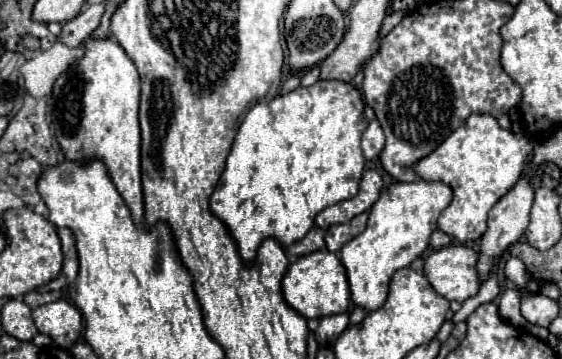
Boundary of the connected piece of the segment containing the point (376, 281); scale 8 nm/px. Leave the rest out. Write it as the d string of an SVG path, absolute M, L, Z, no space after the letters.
M424 180L394 182L380 194L378 202L370 208L366 230L352 238L340 250L354 306L366 308L368 312L376 312L382 308L388 296L392 274L400 268L406 268L412 260L420 258L426 252L430 234L436 228L436 218L450 204L450 200L450 186L446 186L444 182Z

